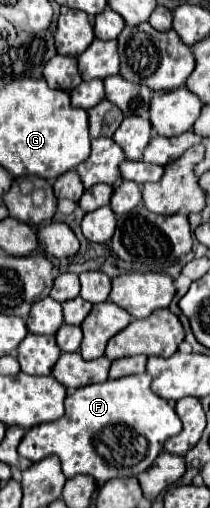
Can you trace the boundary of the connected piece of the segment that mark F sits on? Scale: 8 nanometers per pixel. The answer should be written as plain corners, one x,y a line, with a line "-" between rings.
129,375
75,389
65,399
65,415
51,425
29,429
19,445
19,455
41,461
47,455
61,459
63,475
91,475
101,483
115,477
137,477
149,469
163,451
163,443
181,431
175,407
151,391
151,375

